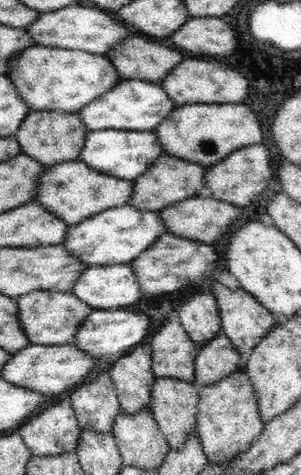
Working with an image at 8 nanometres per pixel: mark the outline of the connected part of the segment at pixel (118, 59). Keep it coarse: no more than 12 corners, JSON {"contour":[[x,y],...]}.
{"contour":[[126,39],[105,53],[122,77],[163,83],[179,49]]}

